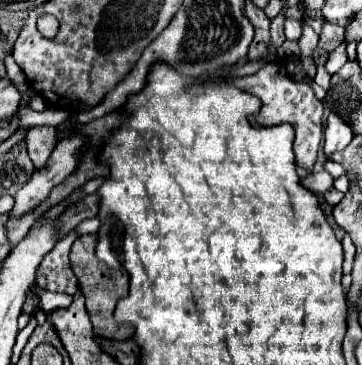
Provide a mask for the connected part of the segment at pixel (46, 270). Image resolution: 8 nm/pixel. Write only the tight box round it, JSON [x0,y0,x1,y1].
[36,230,78,296]

